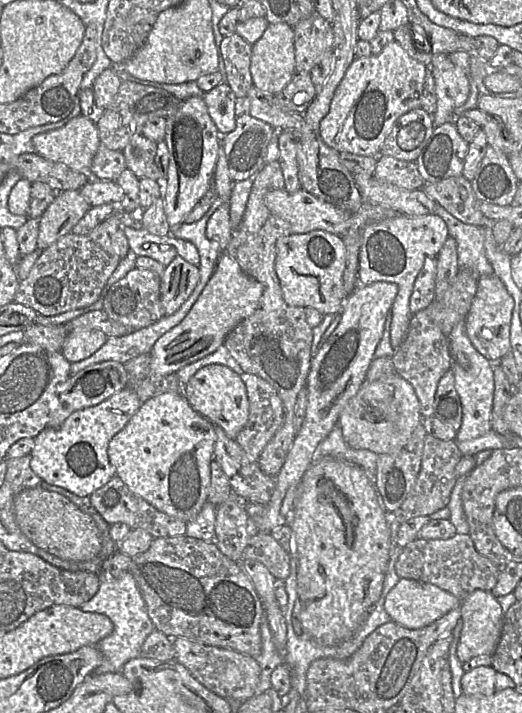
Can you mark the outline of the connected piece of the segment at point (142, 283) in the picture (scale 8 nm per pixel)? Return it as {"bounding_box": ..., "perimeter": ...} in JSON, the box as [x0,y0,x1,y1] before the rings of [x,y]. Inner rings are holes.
{"bounding_box":[102,268,164,331],"perimeter":[[[134,268],[108,289],[103,298],[102,310],[112,320],[132,327],[134,331],[148,327],[164,316],[160,297],[160,281],[160,275],[154,271]]]}

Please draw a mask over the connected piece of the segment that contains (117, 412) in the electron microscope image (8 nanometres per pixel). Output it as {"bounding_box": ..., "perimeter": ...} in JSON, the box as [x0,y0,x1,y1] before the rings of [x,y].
{"bounding_box":[30,387,140,497],"perimeter":[[[125,387],[95,406],[74,411],[60,426],[45,427],[34,438],[30,452],[31,469],[48,484],[64,488],[80,497],[90,496],[116,476],[116,469],[109,461],[108,444],[140,405],[137,394]]]}

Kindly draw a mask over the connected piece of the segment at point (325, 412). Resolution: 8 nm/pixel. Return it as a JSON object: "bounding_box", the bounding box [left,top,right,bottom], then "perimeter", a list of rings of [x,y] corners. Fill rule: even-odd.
{"bounding_box":[276,282,398,492],"perimeter":[[[375,282],[358,286],[346,298],[339,313],[339,325],[312,358],[306,384],[305,419],[276,475],[276,490],[295,492],[305,471],[316,459],[317,447],[338,424],[342,410],[366,381],[367,371],[383,336],[385,321],[387,315],[391,314],[397,292],[398,286],[395,283]]]}

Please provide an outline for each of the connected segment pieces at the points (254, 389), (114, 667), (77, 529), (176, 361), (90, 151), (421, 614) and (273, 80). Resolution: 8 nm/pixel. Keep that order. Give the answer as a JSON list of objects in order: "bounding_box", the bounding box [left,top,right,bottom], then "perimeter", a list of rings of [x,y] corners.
[{"bounding_box":[234,372,284,461],"perimeter":[[[245,372],[240,377],[246,386],[249,416],[234,440],[250,461],[258,461],[260,454],[282,425],[284,407],[276,390],[266,380]]]},{"bounding_box":[79,571,155,674],"perimeter":[[[129,571],[117,578],[102,576],[96,594],[79,608],[84,612],[105,614],[114,625],[113,632],[96,645],[103,659],[93,674],[120,672],[127,661],[141,656],[141,648],[145,639],[155,630],[154,624],[149,618],[145,601]]]},{"bounding_box":[13,487,101,561],"perimeter":[[[39,487],[24,489],[14,498],[13,513],[21,531],[37,547],[61,559],[88,561],[101,551],[100,531],[92,517],[62,494]]]},{"bounding_box":[150,253,264,375],"perimeter":[[[223,253],[216,268],[186,317],[165,333],[151,349],[150,368],[154,375],[167,375],[195,362],[223,345],[227,335],[259,306],[264,285],[247,275],[239,263]]]},{"bounding_box":[32,114,100,173],"perimeter":[[[81,114],[59,129],[35,135],[32,143],[41,157],[85,173],[100,146],[96,125]]]},{"bounding_box":[384,578,460,629],"perimeter":[[[401,578],[387,594],[384,608],[392,621],[419,629],[460,604],[458,598],[436,585]]]},{"bounding_box":[251,23,296,93],"perimeter":[[[287,23],[270,24],[252,45],[251,77],[258,89],[279,93],[296,74],[294,27]]]}]

